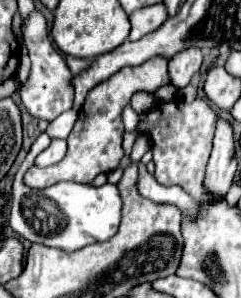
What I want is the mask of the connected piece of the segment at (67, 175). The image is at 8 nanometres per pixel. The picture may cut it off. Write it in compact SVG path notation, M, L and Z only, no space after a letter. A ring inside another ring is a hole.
M155 55L151 57L151 61L147 59L143 65L137 67L123 67L121 71L117 71L115 75L111 75L109 79L101 81L99 85L95 85L85 99L85 105L79 111L79 119L69 135L69 149L67 155L51 165L51 167L31 167L23 181L27 187L35 187L35 189L43 189L49 187L51 183L59 183L59 181L77 181L77 183L91 183L95 179L95 175L99 173L109 173L113 169L117 169L121 165L123 159L123 147L121 147L121 137L123 137L123 123L121 123L121 109L129 103L131 95L137 91L149 91L155 93L155 89L159 89L161 85L169 83L169 71L167 71L169 59Z

